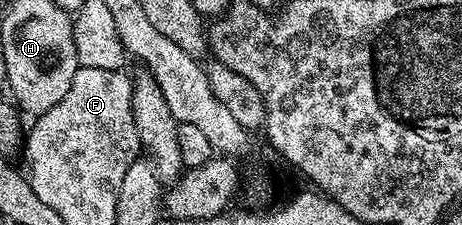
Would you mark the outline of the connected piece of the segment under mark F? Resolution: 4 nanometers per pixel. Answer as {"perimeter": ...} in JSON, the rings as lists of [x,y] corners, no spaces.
{"perimeter":[[[79,67],[76,77],[72,77],[72,85],[68,93],[48,113],[37,116],[33,120],[34,128],[29,128],[24,139],[24,152],[30,158],[30,172],[28,178],[32,189],[38,183],[68,183],[66,179],[84,171],[86,177],[104,177],[104,181],[122,183],[124,173],[128,173],[128,165],[139,158],[140,144],[136,133],[136,121],[132,117],[132,89],[134,84],[131,76],[125,70],[88,69]]]}

